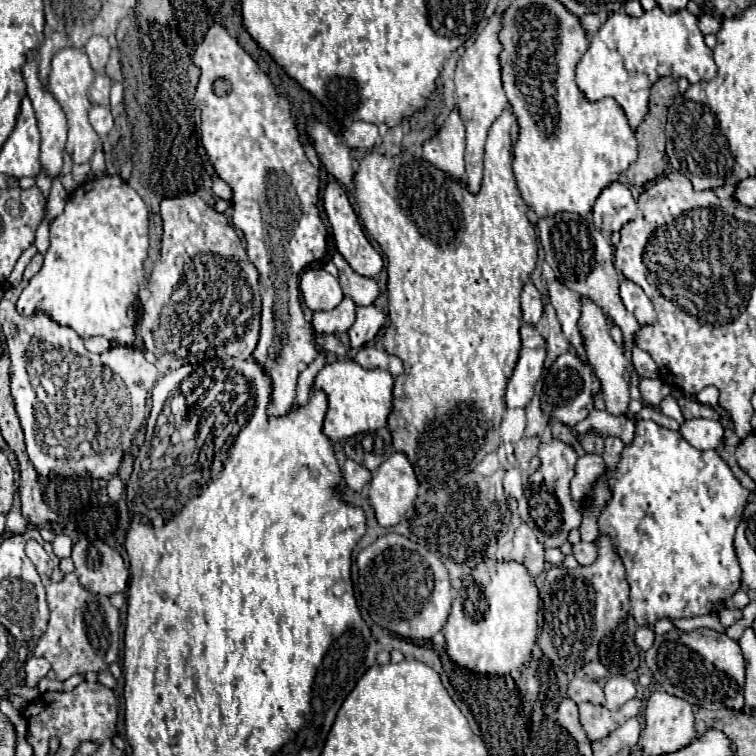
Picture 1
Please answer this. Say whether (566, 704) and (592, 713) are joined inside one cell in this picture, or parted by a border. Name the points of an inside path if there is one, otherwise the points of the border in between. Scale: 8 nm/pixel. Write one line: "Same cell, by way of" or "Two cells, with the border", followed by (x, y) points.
Two cells, with the border (578, 705), (580, 724), (582, 725), (582, 728), (584, 729), (586, 736), (588, 737), (589, 743)

